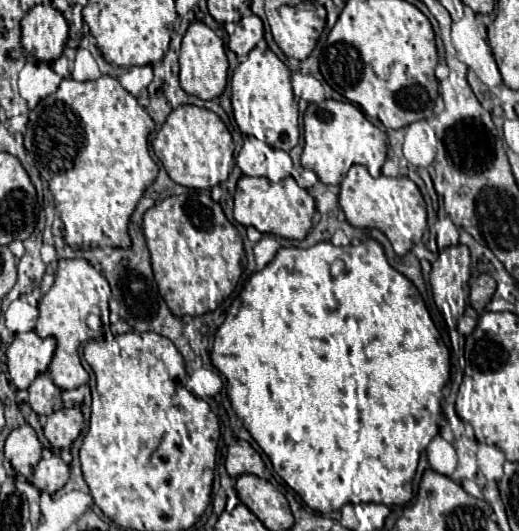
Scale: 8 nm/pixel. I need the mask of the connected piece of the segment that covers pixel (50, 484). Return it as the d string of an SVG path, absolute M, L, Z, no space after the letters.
M52 455L50 459L40 459L40 463L34 467L34 485L40 491L56 493L58 489L64 487L68 481L68 465L58 457Z

